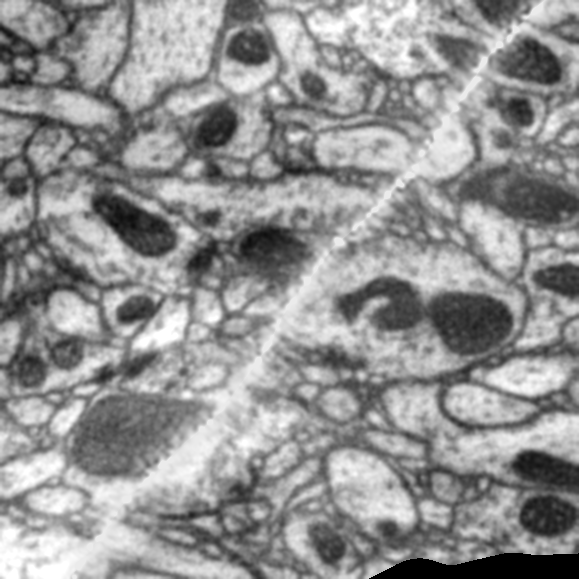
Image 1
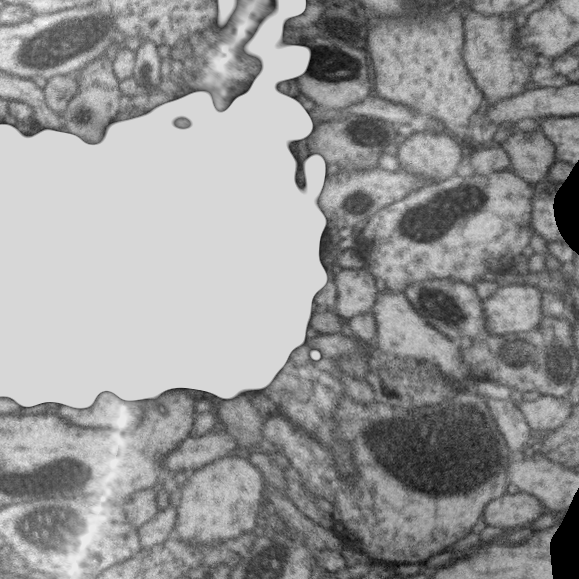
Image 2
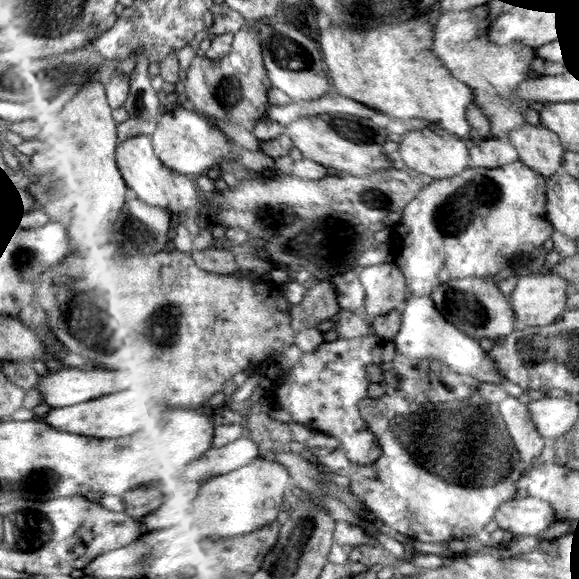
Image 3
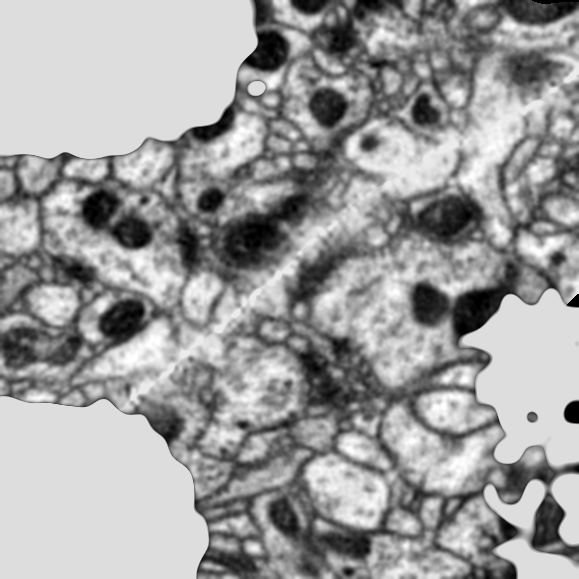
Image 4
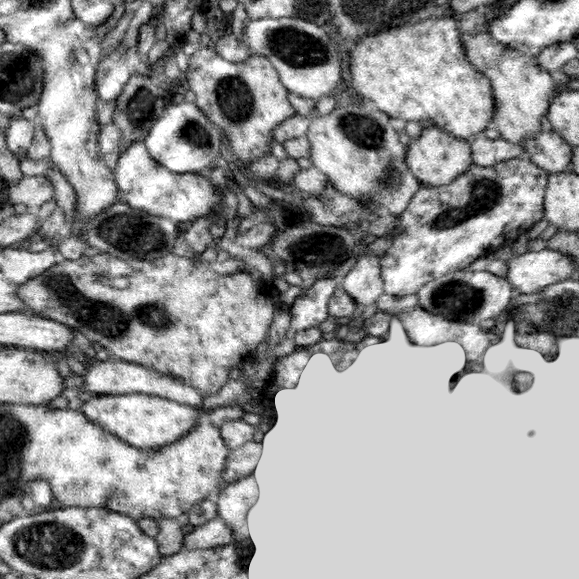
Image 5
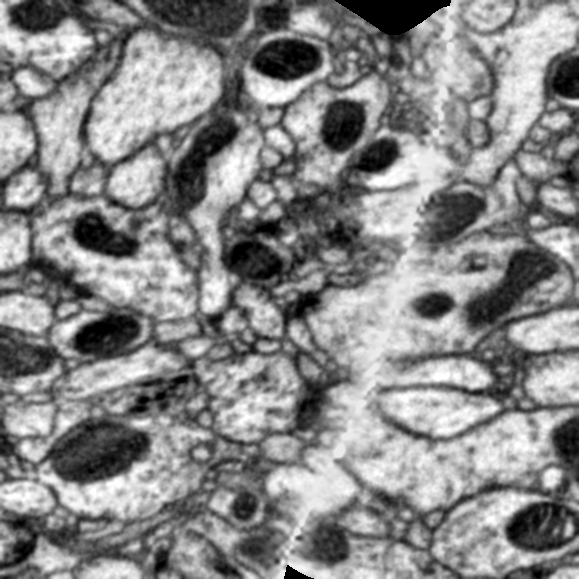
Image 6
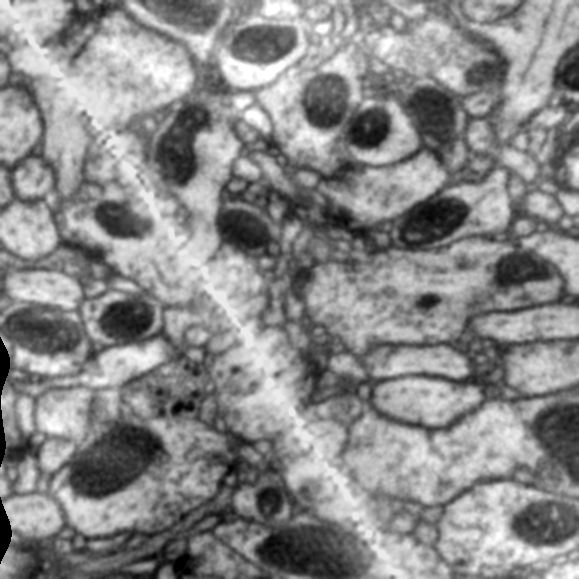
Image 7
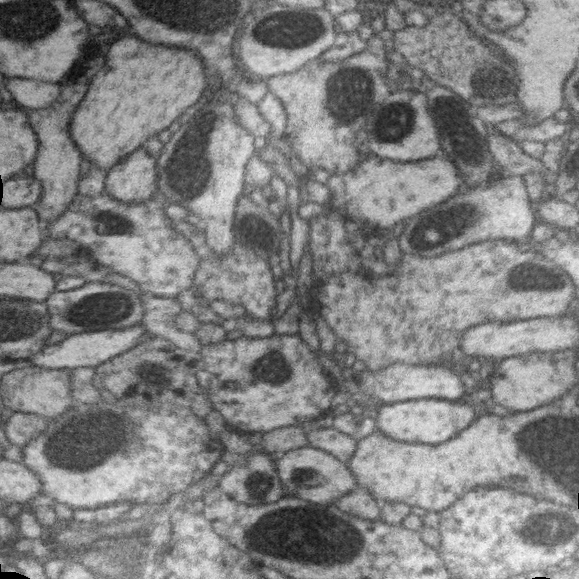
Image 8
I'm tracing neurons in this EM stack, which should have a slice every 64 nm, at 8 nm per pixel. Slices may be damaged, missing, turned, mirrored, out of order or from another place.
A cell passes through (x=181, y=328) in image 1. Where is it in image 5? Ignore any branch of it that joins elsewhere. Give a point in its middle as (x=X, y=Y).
(x=412, y=331)

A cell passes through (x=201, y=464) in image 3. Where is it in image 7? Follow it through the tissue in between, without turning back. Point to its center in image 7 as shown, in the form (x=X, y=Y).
(x=332, y=438)

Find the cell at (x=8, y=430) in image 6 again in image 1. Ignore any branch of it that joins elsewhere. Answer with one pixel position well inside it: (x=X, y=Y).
(x=31, y=411)

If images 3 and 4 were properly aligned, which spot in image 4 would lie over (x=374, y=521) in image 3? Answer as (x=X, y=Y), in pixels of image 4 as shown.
(x=209, y=506)

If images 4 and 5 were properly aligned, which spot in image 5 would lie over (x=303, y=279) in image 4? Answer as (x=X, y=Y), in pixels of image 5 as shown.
(x=280, y=297)

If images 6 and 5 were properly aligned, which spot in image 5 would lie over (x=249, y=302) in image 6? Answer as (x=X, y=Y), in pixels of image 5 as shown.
(x=330, y=290)

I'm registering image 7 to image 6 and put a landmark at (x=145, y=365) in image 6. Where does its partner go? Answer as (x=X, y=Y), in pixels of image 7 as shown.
(x=162, y=354)

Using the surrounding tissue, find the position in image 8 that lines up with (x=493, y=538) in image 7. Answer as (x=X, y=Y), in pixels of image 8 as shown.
(x=491, y=544)

